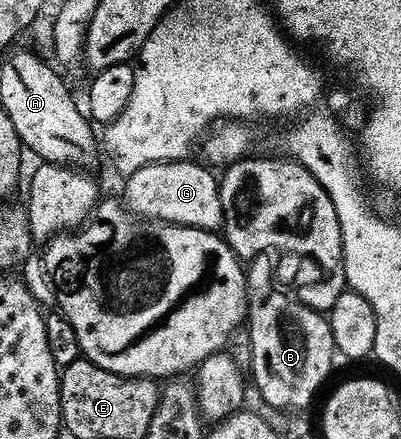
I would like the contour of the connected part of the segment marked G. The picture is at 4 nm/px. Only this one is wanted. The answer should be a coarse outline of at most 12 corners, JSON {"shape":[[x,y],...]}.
{"shape":[[155,161],[123,178],[136,216],[219,230],[217,174]]}

